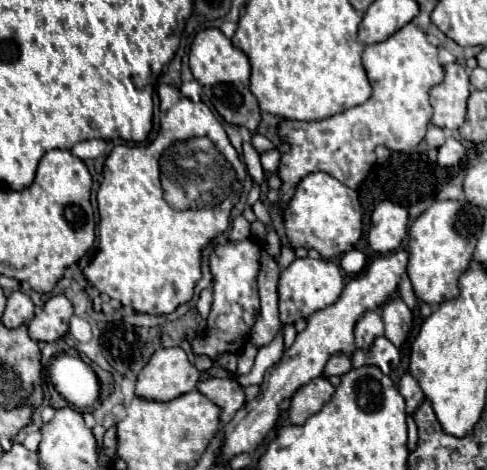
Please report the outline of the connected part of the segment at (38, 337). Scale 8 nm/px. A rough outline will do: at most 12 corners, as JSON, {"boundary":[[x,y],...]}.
{"boundary":[[64,294],[52,296],[28,324],[36,342],[56,342],[74,310]]}

